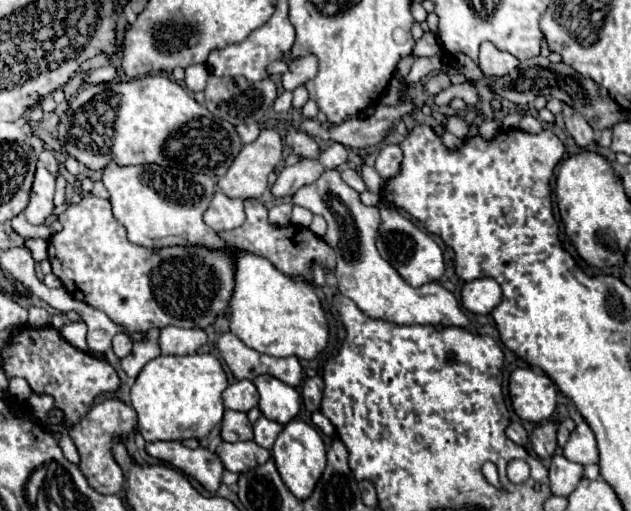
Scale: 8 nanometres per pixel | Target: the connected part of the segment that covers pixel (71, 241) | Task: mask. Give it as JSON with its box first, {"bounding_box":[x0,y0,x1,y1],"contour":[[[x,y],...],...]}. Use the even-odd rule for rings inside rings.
{"bounding_box":[48,194,234,334],"contour":[[[84,194],[80,204],[70,204],[58,220],[62,222],[62,232],[56,232],[48,242],[48,258],[52,272],[62,280],[66,290],[98,310],[102,310],[112,322],[120,324],[128,334],[146,332],[148,328],[180,326],[180,328],[206,328],[214,322],[220,310],[228,308],[228,300],[234,288],[234,264],[228,250],[212,252],[208,248],[196,248],[194,252],[184,246],[162,248],[148,252],[126,238],[126,228],[118,224],[112,214],[110,202],[100,200],[92,194]]]}

